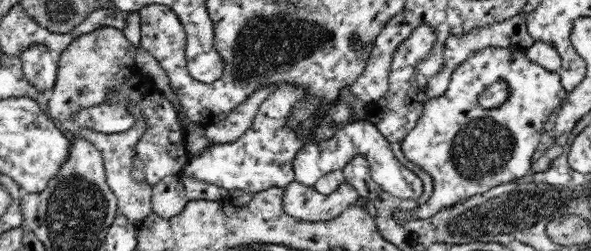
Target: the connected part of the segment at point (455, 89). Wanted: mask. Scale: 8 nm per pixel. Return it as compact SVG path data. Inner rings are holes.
M486 47L468 56L468 60L464 60L452 72L448 88L440 96L426 100L422 116L416 120L416 126L401 140L399 150L403 158L412 162L412 167L417 164L419 168L426 170L434 182L434 192L429 200L412 212L392 212L396 223L404 225L409 221L426 220L440 210L464 204L472 196L484 194L492 188L510 184L526 176L531 168L532 154L538 148L538 142L545 130L544 124L548 116L562 104L567 93L559 73L550 72L528 60L525 51ZM496 80L505 80L508 83L509 97L495 109L484 109L478 103L480 92Z

